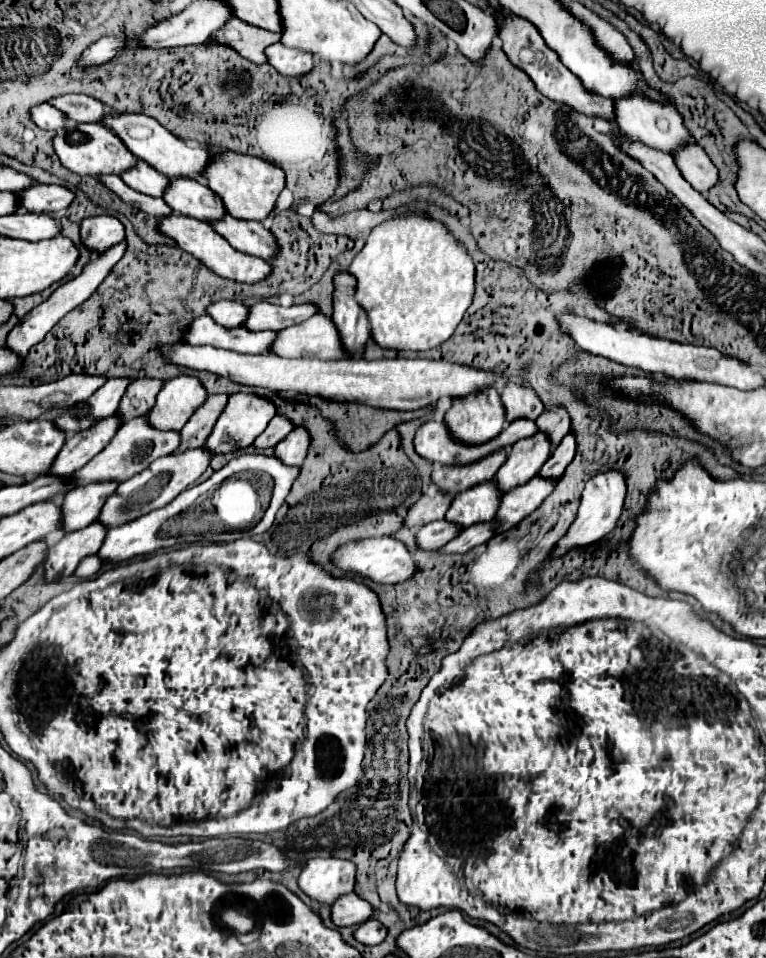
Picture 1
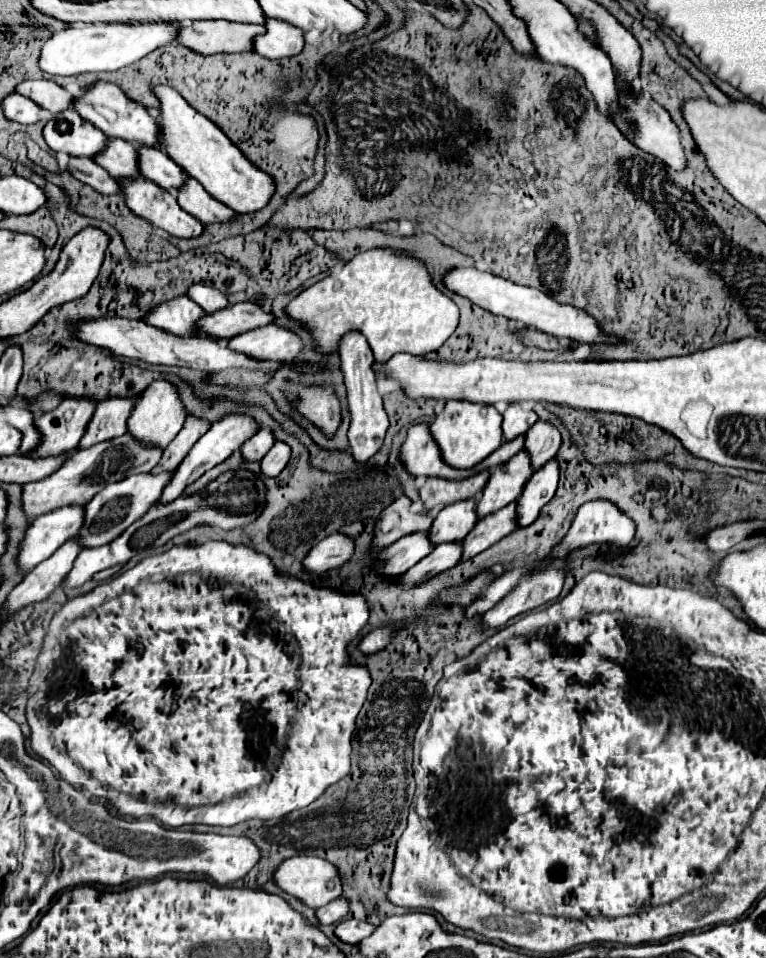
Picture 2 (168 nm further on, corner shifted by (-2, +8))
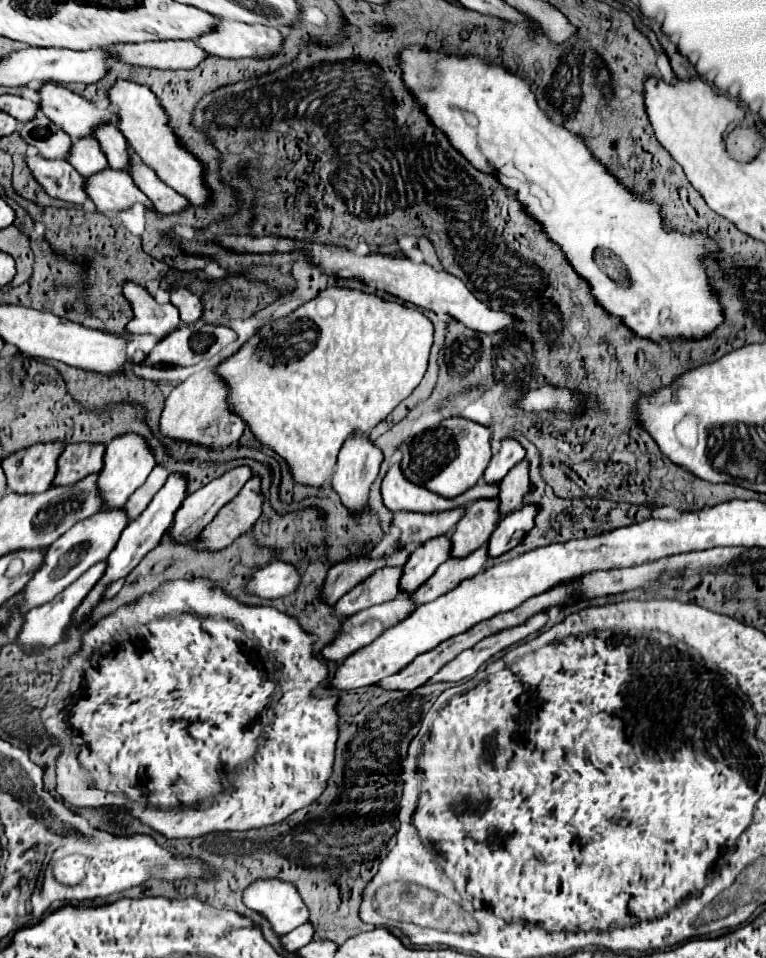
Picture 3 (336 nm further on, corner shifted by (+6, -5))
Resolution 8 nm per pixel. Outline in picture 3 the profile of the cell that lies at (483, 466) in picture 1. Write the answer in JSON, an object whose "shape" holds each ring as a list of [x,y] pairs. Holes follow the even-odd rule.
{"shape":[[[452,508],[444,512],[396,512],[394,524],[402,530],[400,546],[408,546],[414,540],[426,542],[432,536],[452,534],[464,512],[464,508]]]}

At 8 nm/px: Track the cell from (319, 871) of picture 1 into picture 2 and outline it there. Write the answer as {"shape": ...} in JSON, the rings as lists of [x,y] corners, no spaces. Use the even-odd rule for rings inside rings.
{"shape":[[[290,857],[278,865],[274,883],[304,905],[318,909],[342,893],[342,883],[336,867],[320,857]]]}

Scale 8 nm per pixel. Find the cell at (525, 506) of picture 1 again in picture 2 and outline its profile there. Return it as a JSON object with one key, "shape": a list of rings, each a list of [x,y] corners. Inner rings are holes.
{"shape":[[[510,503],[508,507],[496,511],[494,515],[488,515],[476,523],[476,527],[470,531],[470,535],[462,541],[464,555],[462,561],[470,561],[476,553],[486,551],[494,543],[498,543],[502,537],[512,533],[516,529],[516,503]]]}

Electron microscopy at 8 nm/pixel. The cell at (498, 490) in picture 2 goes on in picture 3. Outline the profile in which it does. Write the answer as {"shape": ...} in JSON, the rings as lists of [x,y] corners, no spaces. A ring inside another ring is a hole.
{"shape":[[[476,500],[466,506],[466,514],[452,534],[452,556],[468,556],[468,552],[484,546],[500,520],[500,500]]]}

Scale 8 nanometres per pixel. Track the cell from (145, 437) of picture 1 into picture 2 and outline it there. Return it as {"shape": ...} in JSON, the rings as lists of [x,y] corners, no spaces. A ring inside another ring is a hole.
{"shape":[[[128,433],[112,441],[98,443],[90,449],[70,455],[70,459],[66,459],[52,475],[48,475],[48,479],[24,483],[22,485],[22,509],[28,519],[36,519],[40,515],[46,515],[48,511],[68,507],[72,503],[86,505],[88,499],[92,499],[106,485],[126,479],[128,475],[148,473],[160,461],[160,457],[162,457],[160,449],[146,449],[140,443],[136,443]]]}

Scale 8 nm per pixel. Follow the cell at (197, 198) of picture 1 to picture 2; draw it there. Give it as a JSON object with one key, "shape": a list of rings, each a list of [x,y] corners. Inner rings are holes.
{"shape":[[[138,145],[136,151],[140,153],[140,173],[142,173],[142,177],[154,181],[162,189],[168,189],[168,191],[178,189],[188,179],[188,175],[162,149]]]}

